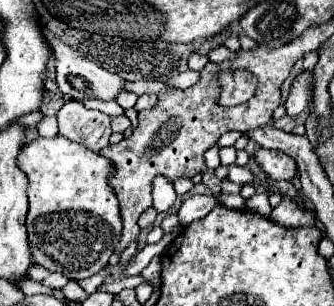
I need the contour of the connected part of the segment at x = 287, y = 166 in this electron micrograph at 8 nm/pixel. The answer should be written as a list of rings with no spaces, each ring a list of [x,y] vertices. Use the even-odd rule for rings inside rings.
[[[259,149],[255,159],[273,181],[291,181],[297,173],[297,163],[283,151]]]

